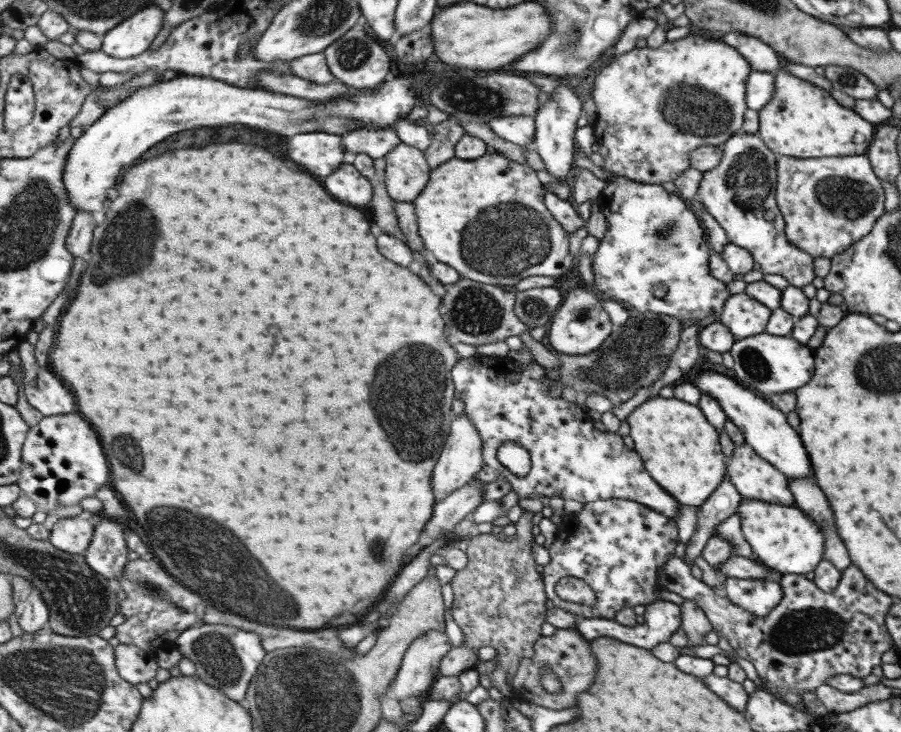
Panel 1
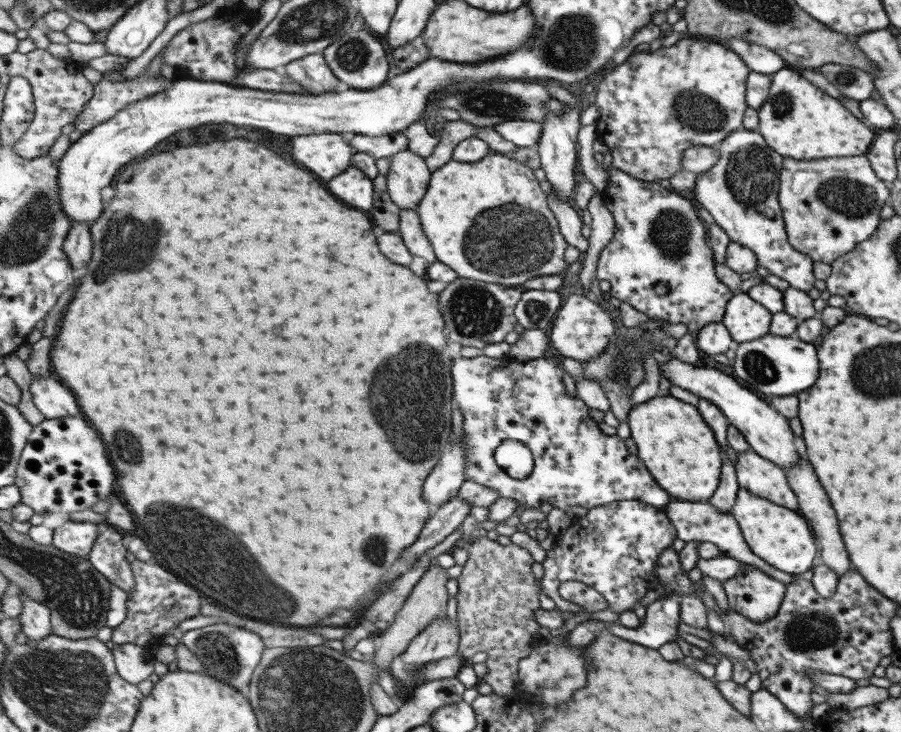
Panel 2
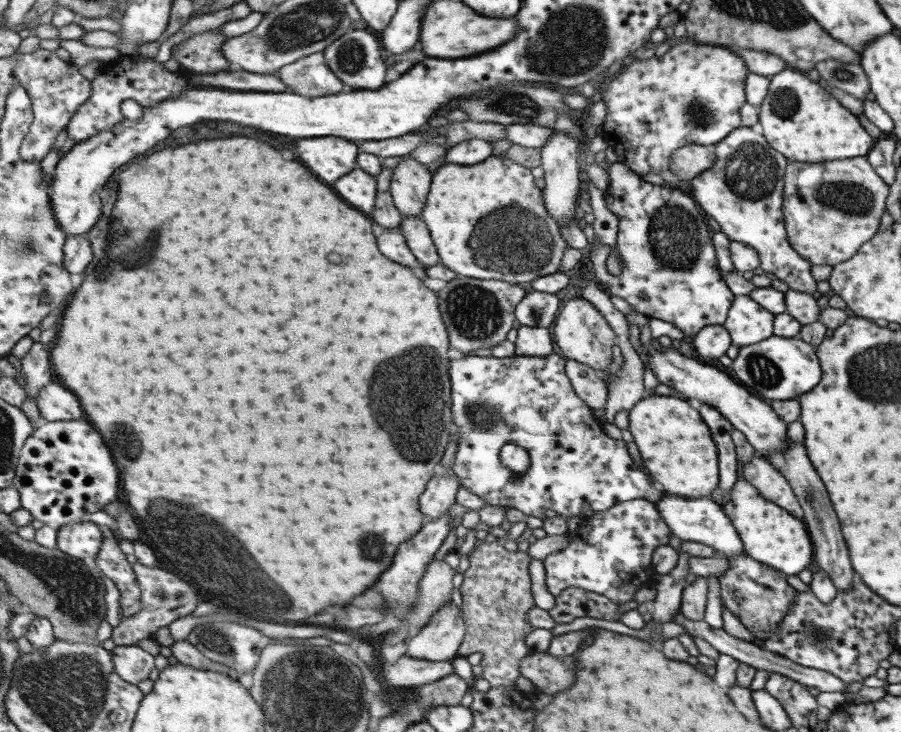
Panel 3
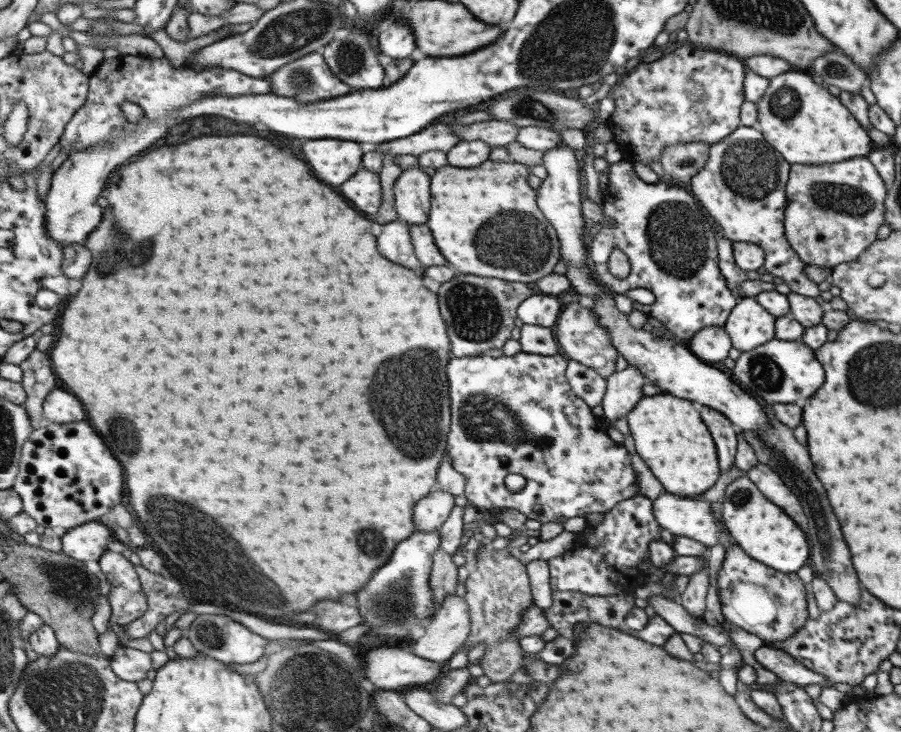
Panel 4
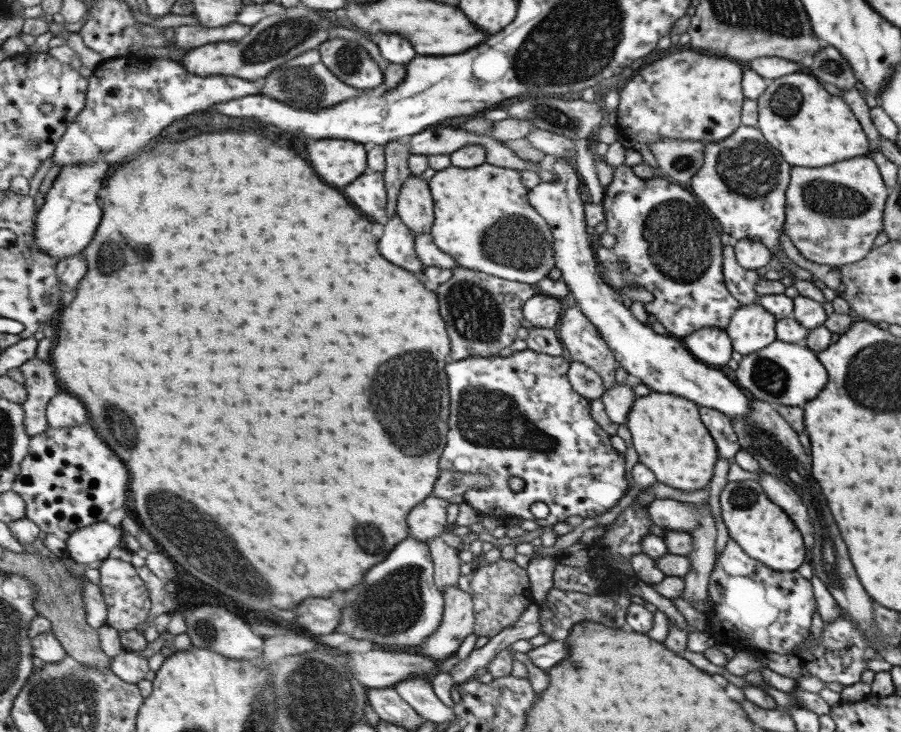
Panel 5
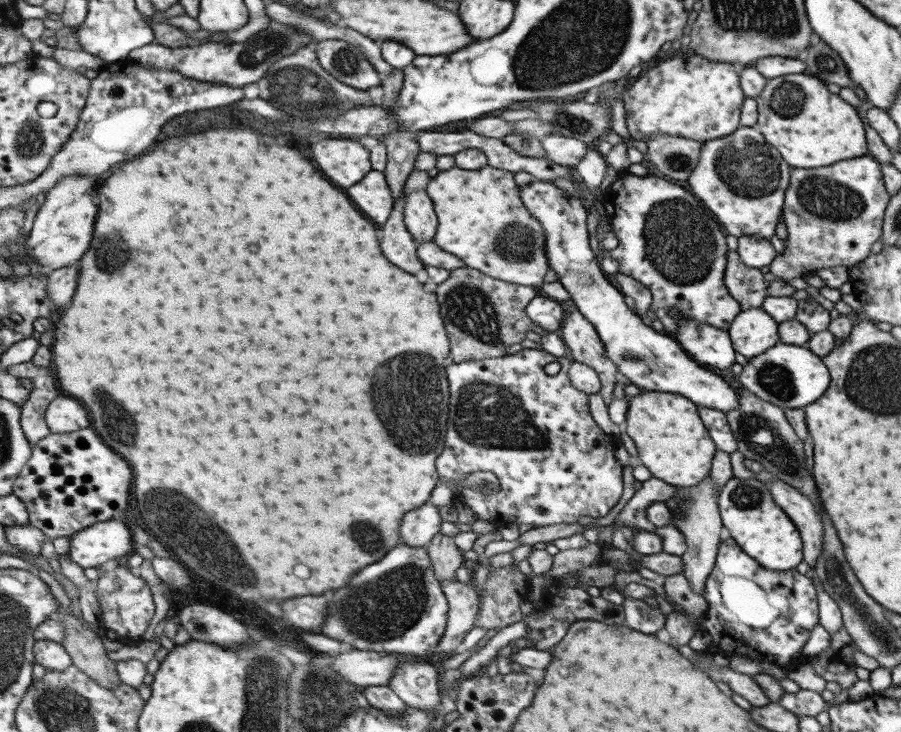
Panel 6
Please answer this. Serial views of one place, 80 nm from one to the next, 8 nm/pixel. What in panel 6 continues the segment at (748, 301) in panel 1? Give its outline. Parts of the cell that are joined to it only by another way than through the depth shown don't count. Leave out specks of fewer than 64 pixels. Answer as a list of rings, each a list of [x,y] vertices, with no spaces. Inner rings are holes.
[[[761,308],[740,310],[729,328],[733,350],[746,359],[753,358],[778,342],[778,323]]]

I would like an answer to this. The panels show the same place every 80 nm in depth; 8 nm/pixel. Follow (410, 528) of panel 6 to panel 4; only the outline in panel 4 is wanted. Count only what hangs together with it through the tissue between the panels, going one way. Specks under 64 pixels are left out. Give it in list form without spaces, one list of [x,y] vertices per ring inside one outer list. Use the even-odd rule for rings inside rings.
[[[436,486],[431,496],[427,496],[425,500],[421,500],[421,504],[417,504],[416,530],[431,532],[441,528],[447,522],[453,508],[455,508],[455,495]]]

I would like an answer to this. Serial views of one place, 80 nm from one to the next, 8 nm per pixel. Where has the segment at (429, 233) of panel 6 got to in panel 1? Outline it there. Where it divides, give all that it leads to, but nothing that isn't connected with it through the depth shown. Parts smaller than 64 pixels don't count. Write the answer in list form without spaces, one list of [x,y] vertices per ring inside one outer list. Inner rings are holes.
[[[401,143],[385,158],[388,193],[394,199],[413,202],[428,187],[433,171],[426,154],[413,145]]]

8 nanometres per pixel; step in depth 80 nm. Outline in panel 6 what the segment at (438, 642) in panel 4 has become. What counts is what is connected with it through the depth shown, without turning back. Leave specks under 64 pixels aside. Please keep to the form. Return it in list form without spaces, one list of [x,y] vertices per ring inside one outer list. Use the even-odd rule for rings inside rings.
[[[459,579],[440,581],[449,597],[449,626],[442,635],[437,653],[452,654],[461,648],[465,637],[477,626],[480,592],[475,581],[465,584]]]

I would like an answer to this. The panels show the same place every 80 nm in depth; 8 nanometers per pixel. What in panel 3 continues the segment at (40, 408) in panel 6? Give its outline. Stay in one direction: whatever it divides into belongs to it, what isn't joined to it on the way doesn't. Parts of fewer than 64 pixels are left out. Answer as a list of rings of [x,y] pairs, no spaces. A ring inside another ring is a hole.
[[[40,340],[34,343],[32,349],[21,358],[21,371],[26,380],[26,392],[34,401],[39,397],[39,391],[43,386],[53,383],[53,368],[49,346]]]

